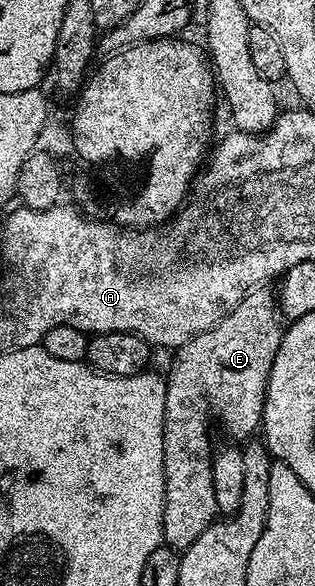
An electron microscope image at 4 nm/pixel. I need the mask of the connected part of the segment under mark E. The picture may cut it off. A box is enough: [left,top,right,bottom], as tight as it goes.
[163,288,284,552]

